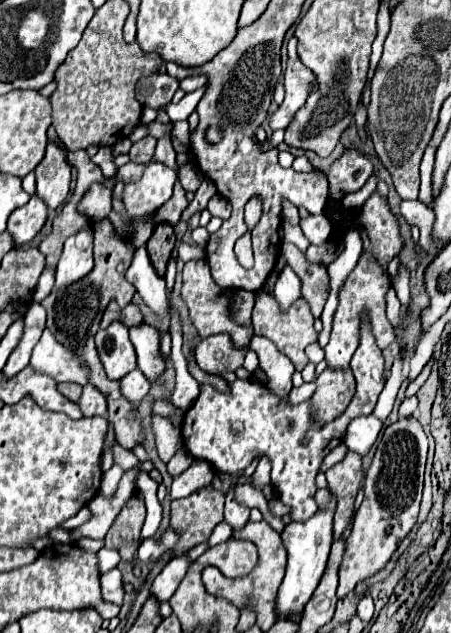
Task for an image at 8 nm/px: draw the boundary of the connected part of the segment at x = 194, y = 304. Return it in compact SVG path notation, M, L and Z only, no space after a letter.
M191 260L185 264L182 270L182 288L181 296L188 308L189 316L193 326L199 330L201 338L207 338L211 334L219 334L219 332L229 332L235 346L249 346L249 340L253 336L253 330L249 326L241 326L237 322L233 322L227 314L227 306L229 306L229 298L231 294L227 290L219 292L217 282L211 276L211 270L207 266L205 260Z

